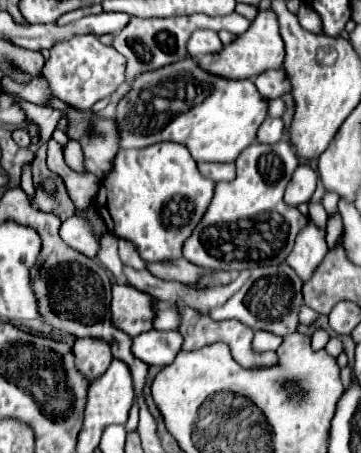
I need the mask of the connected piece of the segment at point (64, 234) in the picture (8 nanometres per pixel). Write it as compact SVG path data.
M73 215L69 217L67 221L63 221L61 225L61 239L81 251L83 255L95 259L97 253L99 253L99 241L101 241L101 235L95 233L93 229L93 223L81 215Z

